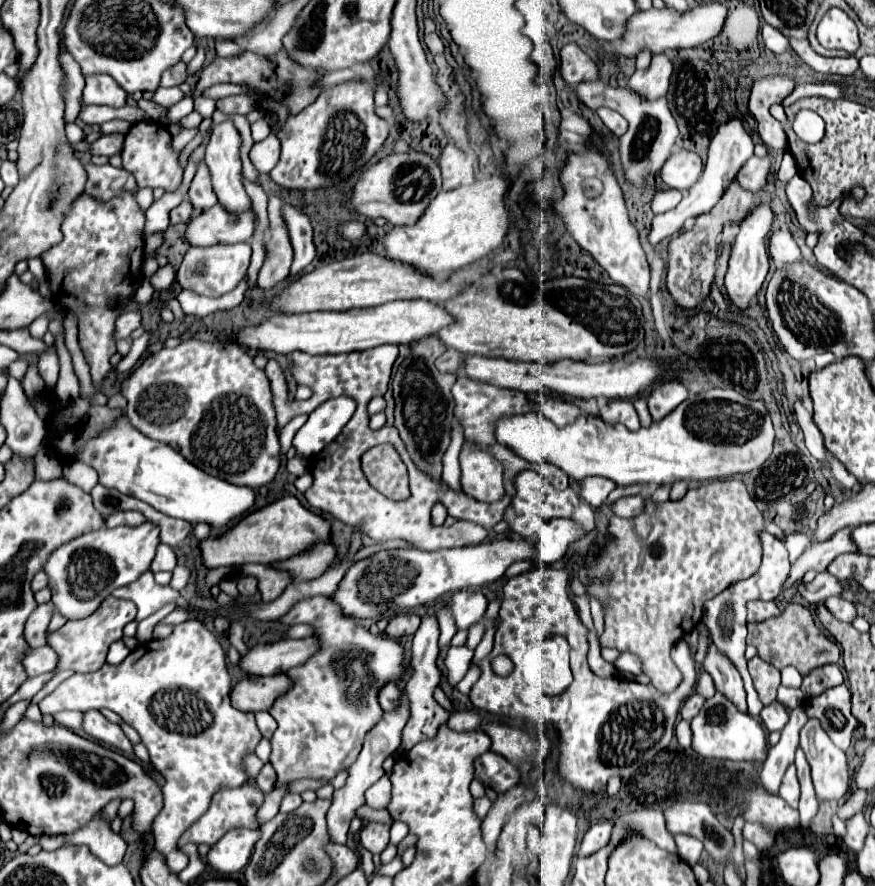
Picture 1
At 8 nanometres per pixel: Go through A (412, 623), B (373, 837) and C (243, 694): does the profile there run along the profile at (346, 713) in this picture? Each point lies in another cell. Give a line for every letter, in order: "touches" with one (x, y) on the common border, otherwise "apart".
A: touches (391, 637)
B: apart
C: touches (284, 692)

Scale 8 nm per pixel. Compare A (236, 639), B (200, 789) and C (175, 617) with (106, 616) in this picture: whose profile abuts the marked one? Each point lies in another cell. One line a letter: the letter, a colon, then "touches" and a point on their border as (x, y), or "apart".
A: apart
B: touches (91, 671)
C: apart

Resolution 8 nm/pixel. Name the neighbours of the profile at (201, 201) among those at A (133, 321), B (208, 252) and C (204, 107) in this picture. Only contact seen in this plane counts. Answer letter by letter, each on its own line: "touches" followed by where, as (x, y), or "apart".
A: apart
B: apart
C: apart

